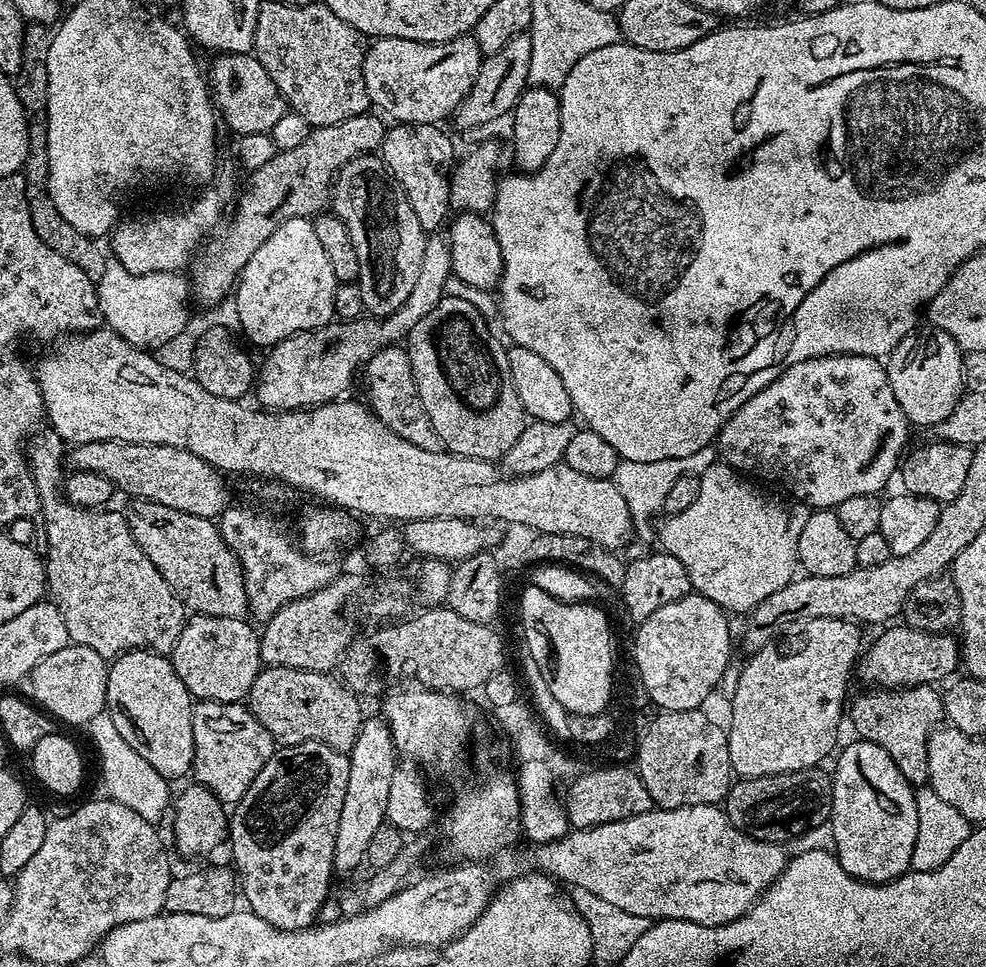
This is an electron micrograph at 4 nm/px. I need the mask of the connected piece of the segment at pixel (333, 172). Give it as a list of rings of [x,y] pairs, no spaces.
[[[372,115],[355,116],[346,118],[346,122],[313,128],[302,146],[277,152],[266,166],[248,176],[248,185],[241,192],[239,189],[232,221],[221,223],[201,243],[190,261],[190,292],[195,299],[197,296],[204,304],[216,304],[227,296],[229,299],[246,262],[254,258],[254,250],[258,250],[282,222],[295,216],[312,218],[325,211],[336,175],[354,158],[375,153],[384,141],[385,121],[379,115]]]

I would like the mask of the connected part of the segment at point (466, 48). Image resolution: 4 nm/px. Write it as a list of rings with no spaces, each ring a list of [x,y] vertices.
[[[465,34],[450,42],[427,44],[414,42],[406,38],[382,36],[368,44],[368,52],[364,55],[363,74],[366,78],[366,90],[369,101],[381,108],[385,117],[393,116],[393,121],[401,124],[435,124],[439,125],[453,115],[460,104],[470,94],[474,86],[474,78],[478,78],[482,53],[475,35]]]

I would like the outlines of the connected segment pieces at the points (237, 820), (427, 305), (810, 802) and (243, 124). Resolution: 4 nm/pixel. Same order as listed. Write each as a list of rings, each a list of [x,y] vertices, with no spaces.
[[[302,742],[301,744],[289,744],[280,746],[272,753],[272,757],[262,766],[258,778],[250,782],[250,790],[235,805],[234,811],[230,816],[230,845],[232,844],[232,860],[235,871],[238,873],[238,888],[250,911],[258,918],[270,922],[270,926],[281,928],[287,932],[297,932],[303,928],[311,928],[317,923],[320,915],[320,907],[330,898],[328,887],[334,879],[334,838],[338,834],[338,818],[342,818],[342,802],[346,802],[346,782],[350,782],[350,762],[345,753],[334,750],[322,742]]]
[[[432,234],[424,241],[422,270],[418,270],[418,282],[410,290],[410,298],[394,310],[394,314],[368,320],[348,320],[345,324],[333,322],[319,329],[320,344],[315,335],[297,334],[285,340],[275,341],[272,353],[264,360],[264,369],[258,372],[260,400],[268,410],[308,410],[318,404],[331,404],[343,397],[352,384],[356,371],[363,369],[368,359],[383,348],[391,348],[407,341],[410,330],[418,321],[426,318],[434,306],[445,296],[448,278],[452,276],[452,263],[447,239]]]
[[[819,767],[801,772],[787,772],[777,776],[740,778],[722,801],[724,813],[735,828],[745,828],[756,840],[787,845],[796,836],[813,825],[827,821],[832,814],[832,778]]]
[[[225,52],[215,58],[212,69],[207,69],[206,79],[223,123],[225,120],[240,136],[271,133],[274,122],[278,122],[286,111],[284,95],[274,86],[274,78],[266,74],[255,55],[247,52]]]

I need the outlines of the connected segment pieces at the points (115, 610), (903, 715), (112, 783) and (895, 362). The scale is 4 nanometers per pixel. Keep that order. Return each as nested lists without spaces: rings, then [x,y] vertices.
[[[51,426],[41,427],[39,430],[33,432],[26,441],[28,465],[32,471],[32,477],[36,483],[36,489],[40,495],[40,503],[42,505],[42,540],[44,536],[45,542],[48,543],[48,556],[46,555],[46,588],[50,596],[52,592],[53,597],[51,596],[51,599],[54,601],[56,607],[60,609],[62,618],[66,622],[69,641],[74,644],[81,644],[82,646],[90,646],[90,650],[94,650],[99,656],[105,658],[115,658],[122,652],[131,652],[133,650],[158,652],[161,654],[171,653],[172,647],[178,642],[178,634],[182,634],[182,630],[184,629],[184,621],[186,619],[186,609],[184,605],[181,604],[180,599],[176,597],[174,590],[166,582],[166,578],[162,578],[162,574],[158,574],[154,562],[150,562],[150,558],[146,558],[146,554],[142,554],[142,546],[138,546],[138,542],[134,542],[134,534],[130,530],[127,515],[125,515],[123,511],[108,512],[109,510],[79,508],[64,499],[62,495],[62,485],[66,475],[66,468],[62,463],[62,457],[65,455],[65,452],[66,441],[62,439],[55,428]]]
[[[895,690],[864,691],[868,692],[861,696],[853,695],[850,700],[850,716],[852,712],[855,735],[882,746],[882,750],[886,750],[886,754],[894,758],[894,766],[902,770],[902,778],[906,778],[914,786],[927,785],[928,738],[918,738],[918,722],[912,722],[912,706],[900,706],[900,698]]]
[[[106,714],[96,716],[86,726],[87,731],[92,731],[92,740],[96,743],[96,752],[100,755],[100,776],[104,779],[104,788],[107,799],[114,802],[122,802],[122,806],[130,806],[134,814],[139,814],[141,818],[146,818],[146,822],[159,825],[160,819],[170,808],[170,796],[168,798],[169,781],[122,734],[118,734],[118,726],[114,726],[112,719]]]
[[[917,327],[901,338],[896,349],[888,353],[886,367],[890,390],[894,390],[894,398],[898,398],[898,406],[902,406],[902,414],[906,414],[909,425],[935,426],[950,418],[950,410],[954,410],[965,391],[966,356],[942,329],[923,327]]]

